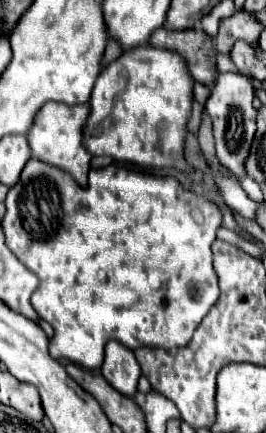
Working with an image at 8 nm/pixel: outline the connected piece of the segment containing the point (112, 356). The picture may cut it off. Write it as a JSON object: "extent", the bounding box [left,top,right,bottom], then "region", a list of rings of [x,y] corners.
{"extent":[101,341,141,397],"region":[[[109,341],[105,345],[105,361],[101,367],[101,375],[115,391],[125,397],[133,397],[137,393],[141,367],[131,349],[123,347],[117,341]]]}

